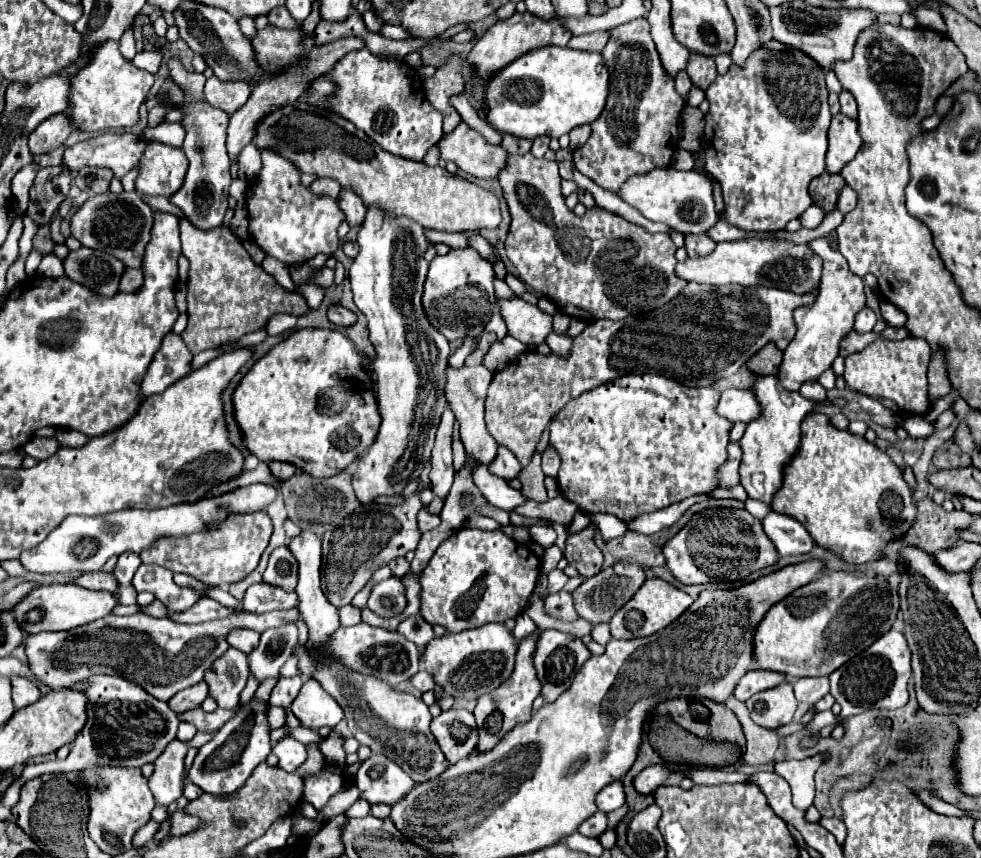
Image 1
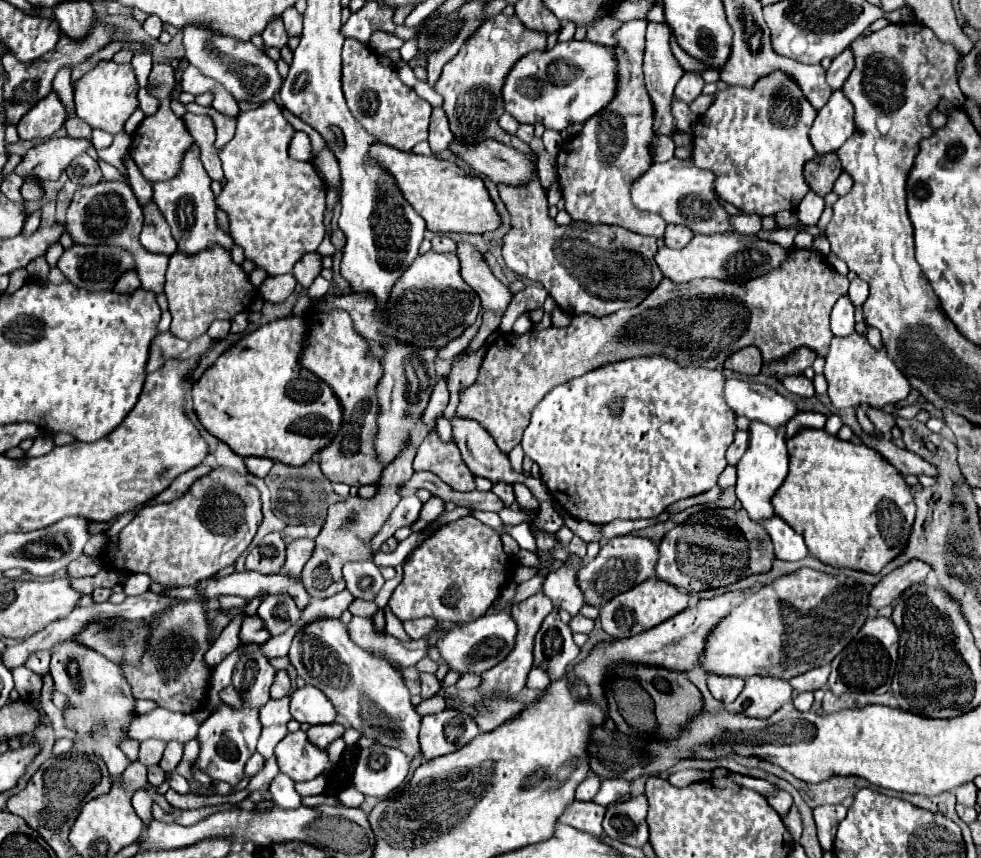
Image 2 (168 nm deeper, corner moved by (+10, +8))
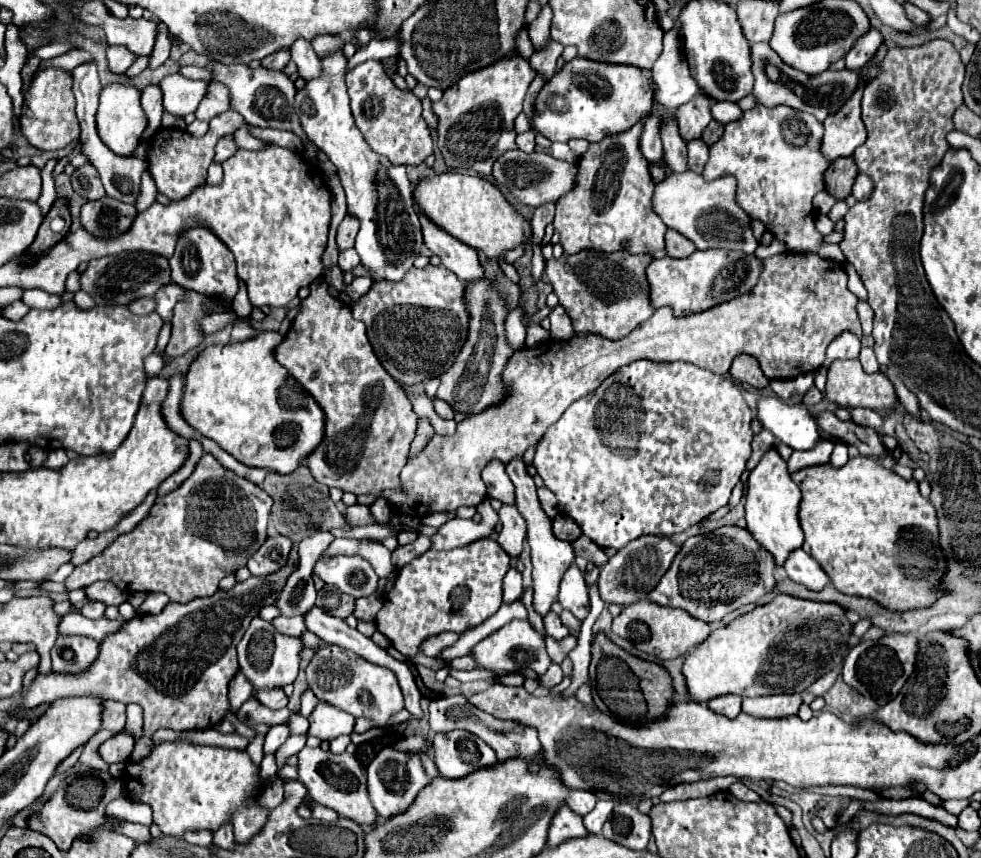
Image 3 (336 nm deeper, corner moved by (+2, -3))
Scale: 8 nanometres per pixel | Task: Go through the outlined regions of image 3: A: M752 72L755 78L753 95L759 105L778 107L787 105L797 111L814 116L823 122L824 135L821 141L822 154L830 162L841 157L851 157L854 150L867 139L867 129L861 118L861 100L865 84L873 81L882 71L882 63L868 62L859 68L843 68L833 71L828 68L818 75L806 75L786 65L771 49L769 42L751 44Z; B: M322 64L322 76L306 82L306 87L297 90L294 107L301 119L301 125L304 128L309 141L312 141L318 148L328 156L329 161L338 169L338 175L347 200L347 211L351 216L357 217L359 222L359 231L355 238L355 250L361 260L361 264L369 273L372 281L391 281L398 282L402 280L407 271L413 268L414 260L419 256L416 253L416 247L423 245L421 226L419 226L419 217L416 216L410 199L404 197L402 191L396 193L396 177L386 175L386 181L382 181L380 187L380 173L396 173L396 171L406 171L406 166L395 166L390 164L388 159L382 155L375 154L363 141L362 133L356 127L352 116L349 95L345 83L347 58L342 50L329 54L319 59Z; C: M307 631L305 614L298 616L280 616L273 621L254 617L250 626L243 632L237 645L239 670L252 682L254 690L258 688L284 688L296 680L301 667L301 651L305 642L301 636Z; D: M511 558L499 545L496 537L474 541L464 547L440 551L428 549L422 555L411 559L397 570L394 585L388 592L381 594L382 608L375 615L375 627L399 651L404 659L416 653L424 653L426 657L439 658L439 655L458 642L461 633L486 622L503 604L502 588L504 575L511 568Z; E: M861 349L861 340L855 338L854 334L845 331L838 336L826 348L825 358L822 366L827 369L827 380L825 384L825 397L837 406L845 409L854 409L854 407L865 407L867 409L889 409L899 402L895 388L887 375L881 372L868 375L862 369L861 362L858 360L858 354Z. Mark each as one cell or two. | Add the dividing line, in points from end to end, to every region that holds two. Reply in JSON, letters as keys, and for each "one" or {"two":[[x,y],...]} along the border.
{"A":{"two":[[864,84],[862,83],[848,100],[823,122]]},"B":"one","C":{"two":[[272,621],[285,634],[300,636]]},"D":{"two":[[459,635],[453,631],[439,632],[430,636],[419,647],[419,650]]},"E":{"two":[[857,359],[837,359],[828,369]]}}

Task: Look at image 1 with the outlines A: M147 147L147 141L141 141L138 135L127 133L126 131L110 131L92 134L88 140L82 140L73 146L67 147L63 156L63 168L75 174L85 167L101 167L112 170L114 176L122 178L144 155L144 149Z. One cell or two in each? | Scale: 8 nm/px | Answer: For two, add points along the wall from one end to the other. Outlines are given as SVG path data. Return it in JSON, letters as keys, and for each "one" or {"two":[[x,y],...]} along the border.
{"A":"one"}

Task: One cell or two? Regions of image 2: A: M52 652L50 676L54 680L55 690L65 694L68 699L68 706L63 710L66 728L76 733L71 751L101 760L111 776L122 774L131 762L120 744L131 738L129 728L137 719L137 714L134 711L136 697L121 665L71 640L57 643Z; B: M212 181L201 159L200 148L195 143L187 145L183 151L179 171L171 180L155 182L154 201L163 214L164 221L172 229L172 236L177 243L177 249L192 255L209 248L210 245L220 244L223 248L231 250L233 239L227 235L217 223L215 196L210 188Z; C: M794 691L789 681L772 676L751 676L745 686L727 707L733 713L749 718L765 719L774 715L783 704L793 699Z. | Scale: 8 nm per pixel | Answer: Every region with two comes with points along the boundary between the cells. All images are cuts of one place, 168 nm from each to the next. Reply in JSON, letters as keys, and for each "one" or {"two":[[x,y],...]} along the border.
{"A":"one","B":"one","C":"one"}

